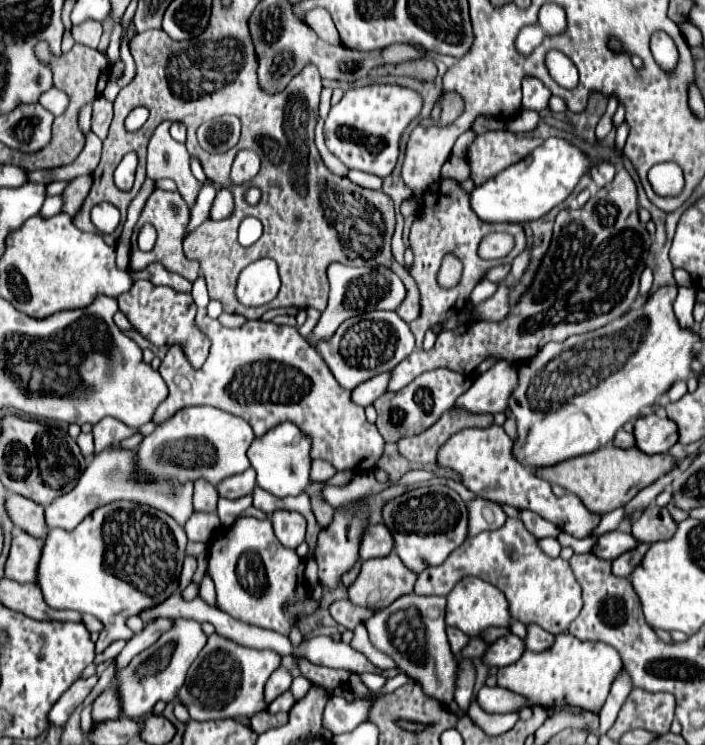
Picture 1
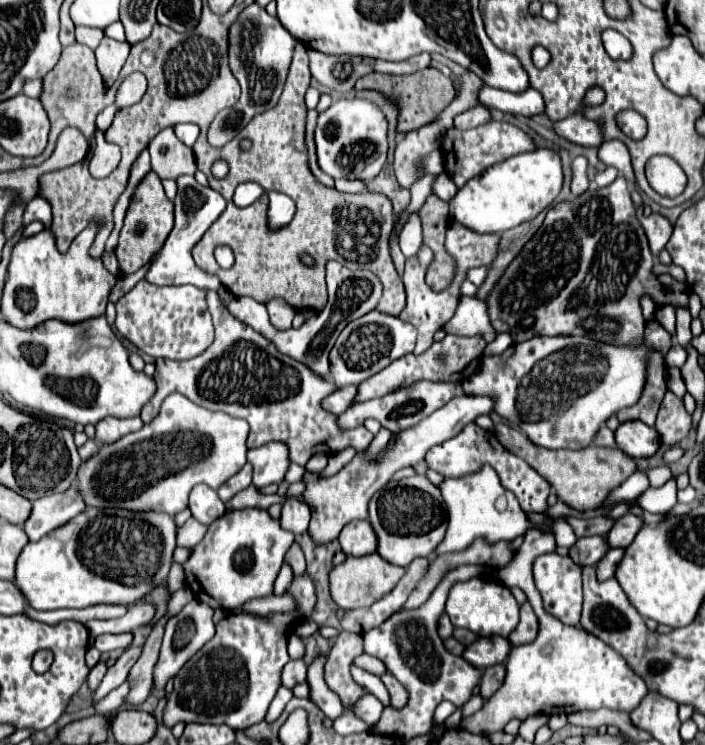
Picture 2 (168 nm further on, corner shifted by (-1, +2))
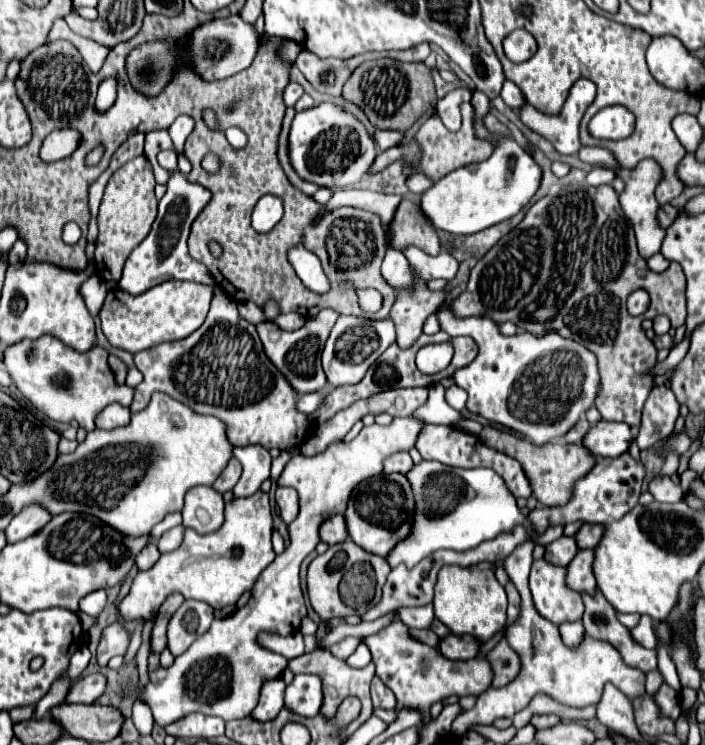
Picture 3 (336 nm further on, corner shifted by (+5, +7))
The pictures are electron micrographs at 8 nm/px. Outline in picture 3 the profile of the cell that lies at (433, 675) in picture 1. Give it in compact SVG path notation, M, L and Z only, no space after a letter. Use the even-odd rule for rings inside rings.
M393 621L383 627L379 633L365 637L365 645L373 655L373 663L377 667L377 677L395 693L397 711L403 707L421 709L425 713L423 723L429 723L429 707L435 701L441 701L449 695L481 695L491 687L493 669L487 659L469 659L469 661L451 661L439 655L429 645L423 645L407 635L407 627L401 621Z

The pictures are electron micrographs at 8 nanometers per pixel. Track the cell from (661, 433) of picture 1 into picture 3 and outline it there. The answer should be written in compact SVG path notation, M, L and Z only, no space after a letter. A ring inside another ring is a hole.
M599 421L583 437L583 447L595 457L615 457L629 449L631 439L633 433L627 423Z

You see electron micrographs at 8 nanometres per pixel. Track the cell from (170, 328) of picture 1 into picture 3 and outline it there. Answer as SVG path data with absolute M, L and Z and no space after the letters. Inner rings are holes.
M165 281L151 291L137 297L123 293L121 289L111 289L99 311L101 329L113 347L137 353L165 341L179 341L197 331L209 311L215 285L203 285L193 281Z

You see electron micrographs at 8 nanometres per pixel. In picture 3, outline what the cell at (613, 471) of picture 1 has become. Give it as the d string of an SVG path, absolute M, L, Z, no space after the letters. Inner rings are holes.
M483 427L479 437L483 437L483 443L487 443L487 447L497 449L521 463L531 483L533 497L539 501L539 505L565 505L571 499L571 487L575 479L581 479L595 465L595 457L591 457L591 453L587 453L583 445L571 445L571 443L533 445L527 439L517 437L509 431L501 431L497 427Z

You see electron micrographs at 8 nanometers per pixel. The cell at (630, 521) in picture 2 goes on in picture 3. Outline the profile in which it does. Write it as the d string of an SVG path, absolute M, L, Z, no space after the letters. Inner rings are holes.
M583 525L575 533L575 543L579 549L593 549L603 537L603 527L601 525Z

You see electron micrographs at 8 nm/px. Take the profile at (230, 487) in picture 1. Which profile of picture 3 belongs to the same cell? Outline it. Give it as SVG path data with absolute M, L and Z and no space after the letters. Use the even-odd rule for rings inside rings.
M229 459L227 467L223 469L223 473L219 475L219 479L213 483L213 489L217 489L219 493L231 491L235 487L235 483L241 477L241 465L237 463L237 459Z

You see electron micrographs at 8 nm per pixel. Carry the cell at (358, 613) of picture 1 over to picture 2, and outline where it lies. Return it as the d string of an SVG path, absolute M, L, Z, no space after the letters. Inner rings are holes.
M417 558L417 562L411 562L405 576L393 588L393 592L389 592L387 596L383 596L381 600L377 600L369 608L359 608L353 612L345 610L345 614L341 618L341 628L347 632L365 634L367 630L379 626L383 620L387 620L393 612L397 612L405 604L407 596L411 594L411 590L415 588L419 578L427 570L427 566L429 566L429 558L425 558L425 560Z

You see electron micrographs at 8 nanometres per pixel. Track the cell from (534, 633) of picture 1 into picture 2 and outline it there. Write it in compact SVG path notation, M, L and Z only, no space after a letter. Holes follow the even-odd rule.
M525 602L521 606L521 622L519 626L513 630L513 634L509 636L509 642L513 646L521 646L521 644L529 644L537 638L537 632L539 632L539 622L537 622L537 616L531 608L529 602Z

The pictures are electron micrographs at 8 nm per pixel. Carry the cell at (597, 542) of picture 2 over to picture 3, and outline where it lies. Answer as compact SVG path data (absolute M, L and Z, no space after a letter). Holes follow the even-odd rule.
M559 537L553 543L545 545L545 555L543 557L549 559L549 563L567 567L569 561L575 557L575 553L577 553L575 539L573 537Z

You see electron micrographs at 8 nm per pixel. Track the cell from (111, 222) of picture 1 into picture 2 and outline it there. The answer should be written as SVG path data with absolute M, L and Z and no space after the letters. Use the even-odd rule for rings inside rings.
M92 222L73 240L67 252L57 250L55 236L49 230L21 238L13 248L7 268L1 316L17 328L35 328L51 318L63 322L81 322L103 314L109 302L109 292L117 278L105 270L101 258L93 258L89 254L98 228L98 224Z

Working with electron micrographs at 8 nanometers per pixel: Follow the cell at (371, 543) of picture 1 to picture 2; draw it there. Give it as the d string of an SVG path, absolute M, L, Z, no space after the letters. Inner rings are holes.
M353 520L339 534L341 548L347 556L365 556L377 552L377 534L369 520Z

